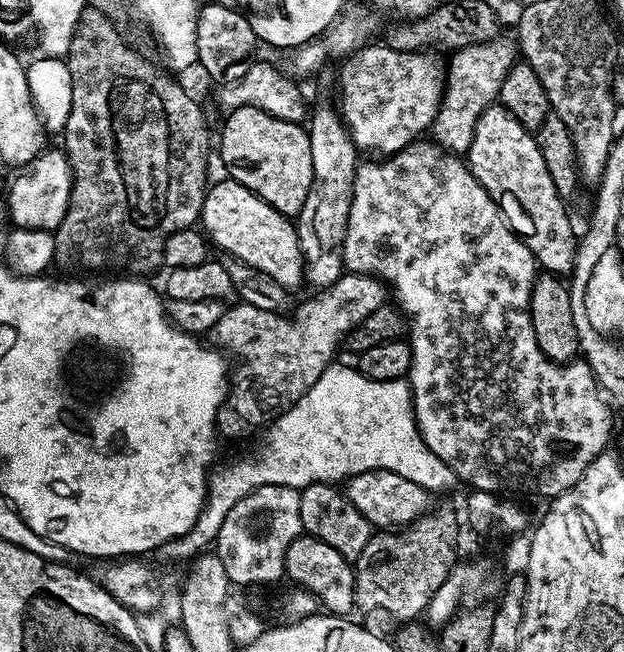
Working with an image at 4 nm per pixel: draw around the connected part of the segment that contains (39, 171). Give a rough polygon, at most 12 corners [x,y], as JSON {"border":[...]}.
{"border":[[41,151],[8,188],[15,227],[54,233],[66,218],[72,167]]}

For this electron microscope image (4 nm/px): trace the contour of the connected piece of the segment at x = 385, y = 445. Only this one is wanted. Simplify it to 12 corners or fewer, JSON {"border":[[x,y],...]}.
{"border":[[333,363],[228,464],[185,536],[195,558],[253,488],[302,489],[390,470],[454,484],[404,380]]}

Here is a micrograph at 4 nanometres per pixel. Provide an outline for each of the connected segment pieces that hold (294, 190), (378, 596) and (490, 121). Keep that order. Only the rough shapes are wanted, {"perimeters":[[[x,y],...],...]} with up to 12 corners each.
{"perimeters":[[[227,113],[225,173],[295,218],[312,181],[308,128]],[[436,508],[380,530],[354,562],[356,608],[412,622],[458,563]],[[504,108],[466,163],[545,273],[578,236],[535,135]]]}

